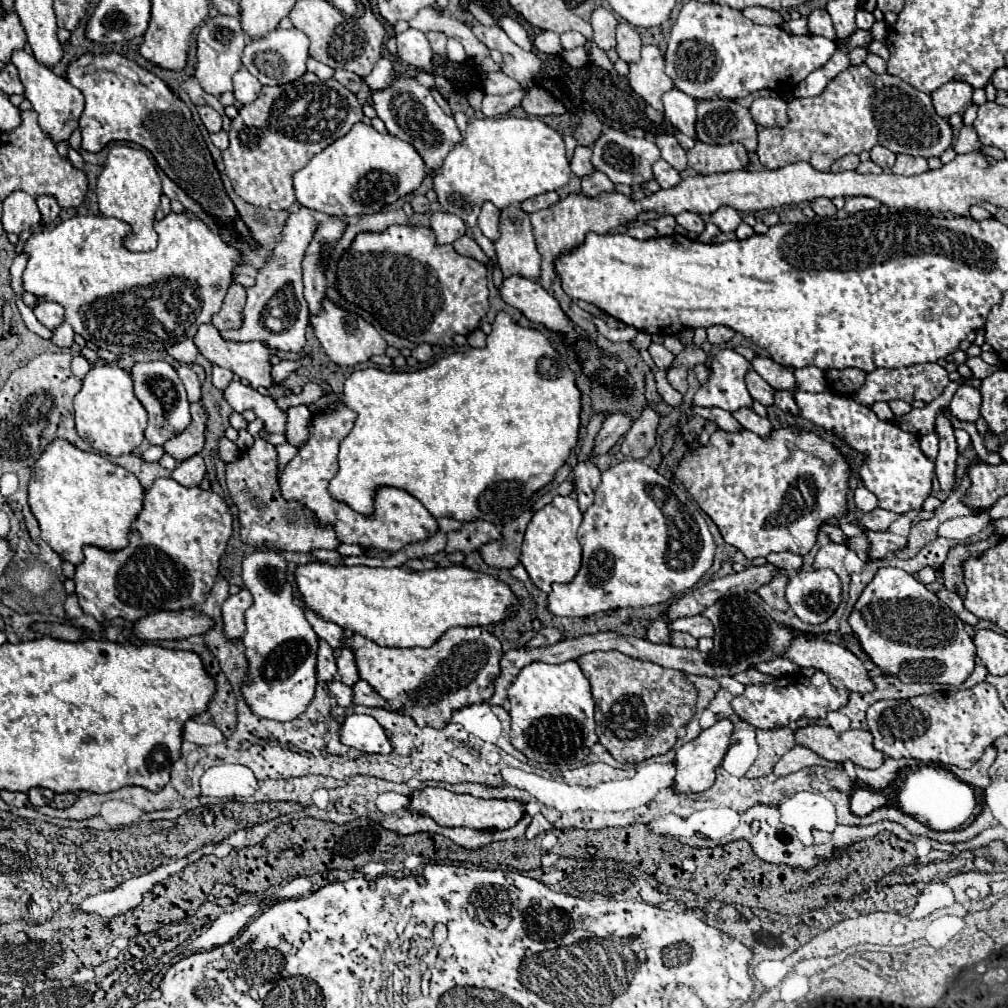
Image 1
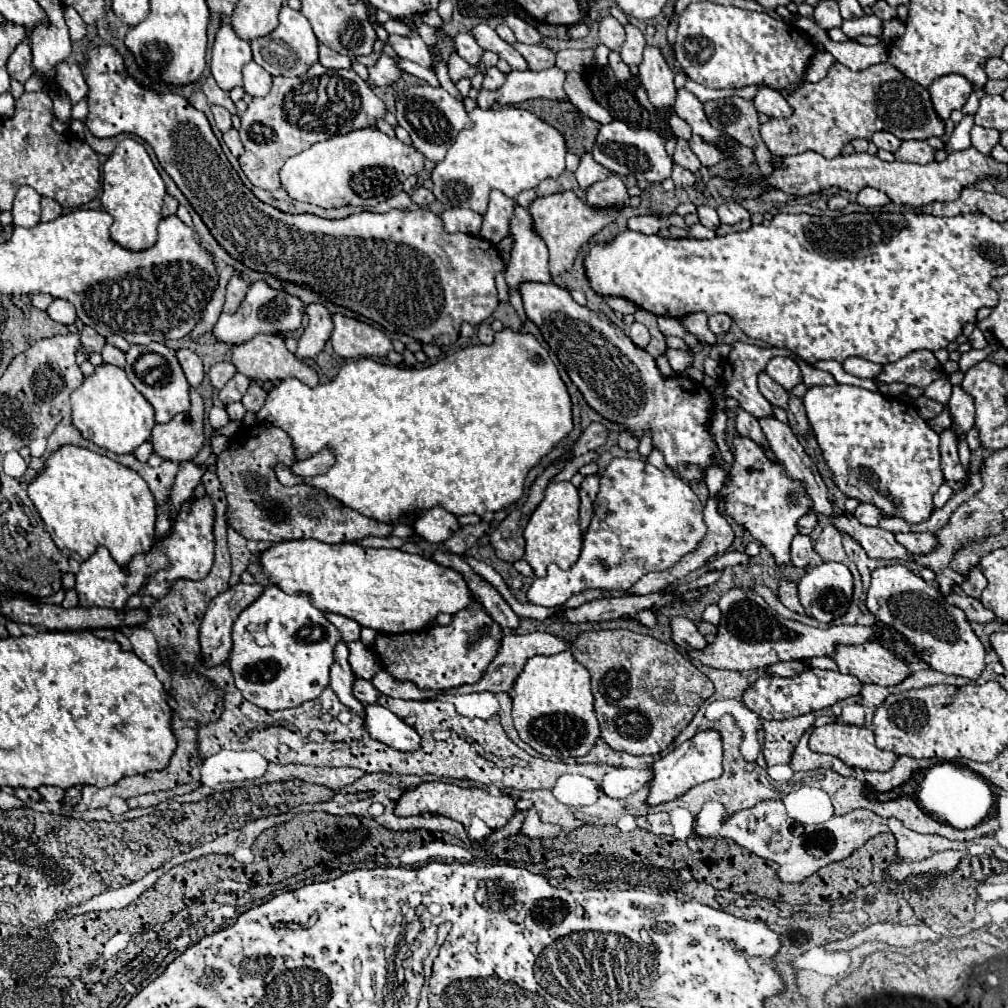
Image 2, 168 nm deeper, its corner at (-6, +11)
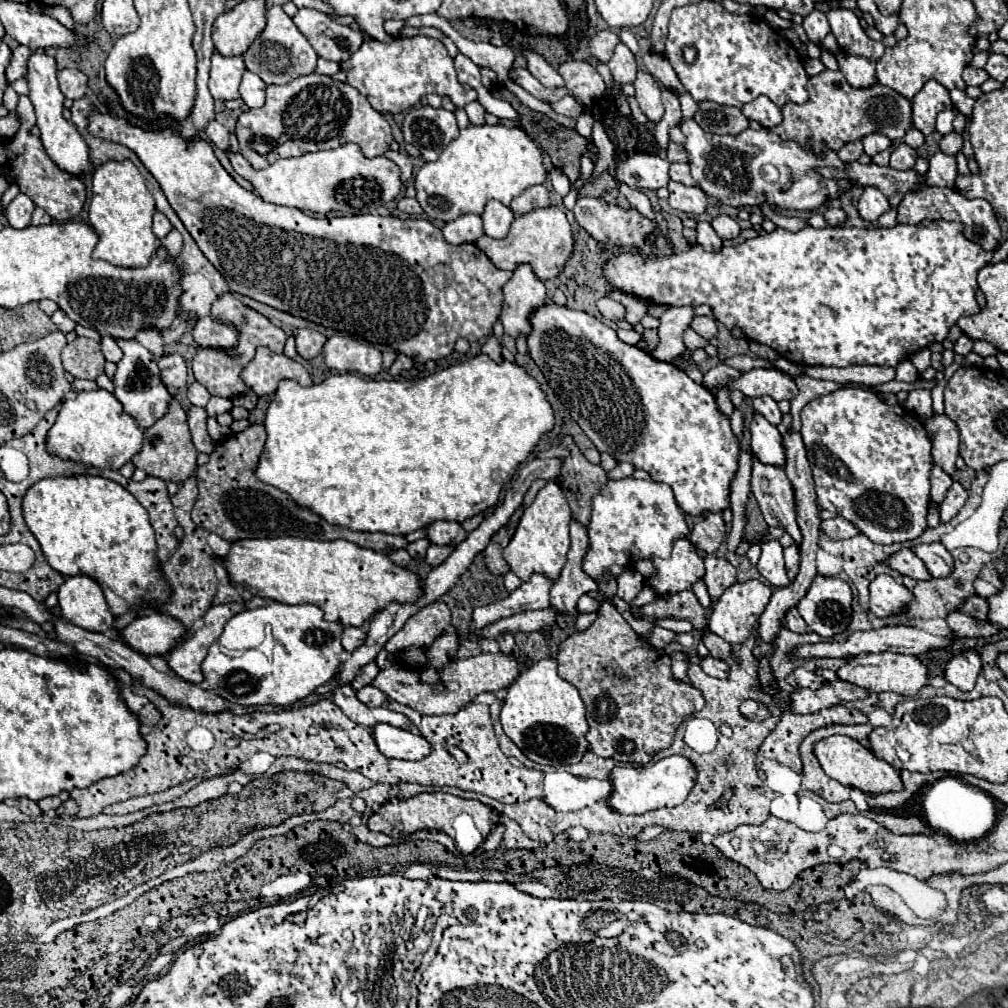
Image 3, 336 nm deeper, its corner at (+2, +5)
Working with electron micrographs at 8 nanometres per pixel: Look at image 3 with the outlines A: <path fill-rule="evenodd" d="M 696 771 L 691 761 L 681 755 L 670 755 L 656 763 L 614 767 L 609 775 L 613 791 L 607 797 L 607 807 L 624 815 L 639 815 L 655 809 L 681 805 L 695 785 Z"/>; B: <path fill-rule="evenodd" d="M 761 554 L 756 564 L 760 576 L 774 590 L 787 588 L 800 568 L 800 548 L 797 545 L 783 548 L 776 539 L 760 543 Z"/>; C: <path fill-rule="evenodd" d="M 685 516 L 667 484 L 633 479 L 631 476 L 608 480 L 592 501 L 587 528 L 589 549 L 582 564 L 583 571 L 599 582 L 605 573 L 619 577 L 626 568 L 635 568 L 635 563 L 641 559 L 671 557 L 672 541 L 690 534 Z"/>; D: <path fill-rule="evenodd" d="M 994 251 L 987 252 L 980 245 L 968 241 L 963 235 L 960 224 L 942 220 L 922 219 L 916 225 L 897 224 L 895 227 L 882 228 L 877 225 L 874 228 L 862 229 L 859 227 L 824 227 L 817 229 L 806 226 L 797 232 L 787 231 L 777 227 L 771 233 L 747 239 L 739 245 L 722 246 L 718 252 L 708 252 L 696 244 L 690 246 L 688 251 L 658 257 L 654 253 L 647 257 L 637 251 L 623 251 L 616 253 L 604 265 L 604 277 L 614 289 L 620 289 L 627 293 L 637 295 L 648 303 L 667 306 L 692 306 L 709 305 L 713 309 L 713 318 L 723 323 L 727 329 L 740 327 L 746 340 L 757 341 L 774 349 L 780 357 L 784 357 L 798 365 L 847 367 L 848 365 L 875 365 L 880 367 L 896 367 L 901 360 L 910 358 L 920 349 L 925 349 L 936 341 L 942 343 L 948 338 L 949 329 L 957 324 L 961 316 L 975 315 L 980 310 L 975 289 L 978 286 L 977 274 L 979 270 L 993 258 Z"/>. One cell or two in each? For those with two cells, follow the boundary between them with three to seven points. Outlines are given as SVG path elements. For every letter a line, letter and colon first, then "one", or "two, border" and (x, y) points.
A: one
B: two, border (784, 548), (784, 569), (786, 575), (792, 581)
C: one
D: one

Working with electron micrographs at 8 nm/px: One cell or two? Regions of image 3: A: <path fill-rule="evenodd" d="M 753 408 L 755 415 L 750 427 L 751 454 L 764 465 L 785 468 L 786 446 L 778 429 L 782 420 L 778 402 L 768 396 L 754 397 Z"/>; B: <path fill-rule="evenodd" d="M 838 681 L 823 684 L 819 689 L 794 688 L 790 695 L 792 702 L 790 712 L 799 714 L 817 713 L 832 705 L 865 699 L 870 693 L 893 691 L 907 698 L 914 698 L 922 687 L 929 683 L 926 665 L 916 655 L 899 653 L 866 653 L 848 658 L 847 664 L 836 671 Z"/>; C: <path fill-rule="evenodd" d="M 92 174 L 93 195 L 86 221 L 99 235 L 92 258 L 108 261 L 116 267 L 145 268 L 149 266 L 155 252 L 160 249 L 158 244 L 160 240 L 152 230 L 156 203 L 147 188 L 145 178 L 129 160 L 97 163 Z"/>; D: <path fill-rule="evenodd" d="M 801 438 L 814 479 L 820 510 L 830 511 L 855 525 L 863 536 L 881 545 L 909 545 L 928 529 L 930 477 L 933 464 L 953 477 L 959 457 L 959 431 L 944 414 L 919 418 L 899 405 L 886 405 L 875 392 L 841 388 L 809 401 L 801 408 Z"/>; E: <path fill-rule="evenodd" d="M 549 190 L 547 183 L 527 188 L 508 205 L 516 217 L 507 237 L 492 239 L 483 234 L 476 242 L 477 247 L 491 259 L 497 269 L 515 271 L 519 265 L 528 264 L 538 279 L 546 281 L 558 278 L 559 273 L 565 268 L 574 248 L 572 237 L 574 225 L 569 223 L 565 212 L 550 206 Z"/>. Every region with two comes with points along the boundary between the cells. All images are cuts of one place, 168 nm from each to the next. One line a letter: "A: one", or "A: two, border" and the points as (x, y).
A: two, border (755, 412), (766, 420), (777, 427)
B: two, border (839, 679), (862, 686), (870, 692)
C: one
D: two, border (923, 419), (923, 425), (930, 441), (930, 457), (933, 463)
E: two, border (549, 206), (535, 208), (515, 215)

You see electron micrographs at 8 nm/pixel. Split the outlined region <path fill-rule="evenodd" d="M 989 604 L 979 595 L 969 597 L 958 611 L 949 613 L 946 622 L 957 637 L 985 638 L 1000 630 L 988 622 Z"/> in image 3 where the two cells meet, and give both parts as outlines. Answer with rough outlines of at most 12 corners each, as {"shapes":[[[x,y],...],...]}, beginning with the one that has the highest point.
{"shapes":[[[969,597],[960,611],[976,620],[988,621],[986,598]],[[949,613],[951,631],[961,638],[985,638],[998,633],[997,625],[961,613]]]}

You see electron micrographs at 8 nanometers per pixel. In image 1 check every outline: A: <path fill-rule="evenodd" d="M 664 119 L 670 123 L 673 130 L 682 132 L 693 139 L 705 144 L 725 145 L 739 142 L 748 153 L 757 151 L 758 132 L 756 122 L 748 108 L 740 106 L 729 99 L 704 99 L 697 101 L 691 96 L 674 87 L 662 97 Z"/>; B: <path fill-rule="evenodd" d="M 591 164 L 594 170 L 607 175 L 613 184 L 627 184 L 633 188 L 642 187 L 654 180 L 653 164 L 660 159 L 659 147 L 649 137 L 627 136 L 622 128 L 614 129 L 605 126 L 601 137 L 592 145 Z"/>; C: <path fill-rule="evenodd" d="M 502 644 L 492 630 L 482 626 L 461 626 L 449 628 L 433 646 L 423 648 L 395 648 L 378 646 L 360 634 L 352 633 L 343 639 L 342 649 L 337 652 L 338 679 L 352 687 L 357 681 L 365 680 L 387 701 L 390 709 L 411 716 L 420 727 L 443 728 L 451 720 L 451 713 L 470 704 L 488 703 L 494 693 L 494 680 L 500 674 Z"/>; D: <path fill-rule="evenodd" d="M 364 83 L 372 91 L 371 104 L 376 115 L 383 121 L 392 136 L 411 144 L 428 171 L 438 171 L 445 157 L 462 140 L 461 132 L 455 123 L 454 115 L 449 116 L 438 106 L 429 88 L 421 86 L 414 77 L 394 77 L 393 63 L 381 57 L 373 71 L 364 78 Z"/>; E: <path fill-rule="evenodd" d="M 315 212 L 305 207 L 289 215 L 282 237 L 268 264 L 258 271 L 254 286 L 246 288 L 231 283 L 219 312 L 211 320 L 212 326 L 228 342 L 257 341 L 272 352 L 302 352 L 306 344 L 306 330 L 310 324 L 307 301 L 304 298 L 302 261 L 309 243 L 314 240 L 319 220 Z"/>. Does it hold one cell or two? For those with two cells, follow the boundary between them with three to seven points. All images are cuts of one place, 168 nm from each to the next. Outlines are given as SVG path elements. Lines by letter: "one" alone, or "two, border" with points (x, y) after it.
A: two, border (697, 101), (695, 103), (696, 138)
B: one
C: two, border (342, 647), (347, 645), (353, 652), (360, 679)
D: two, border (395, 78), (387, 87), (372, 93)
E: two, border (246, 289), (239, 325), (219, 331)

